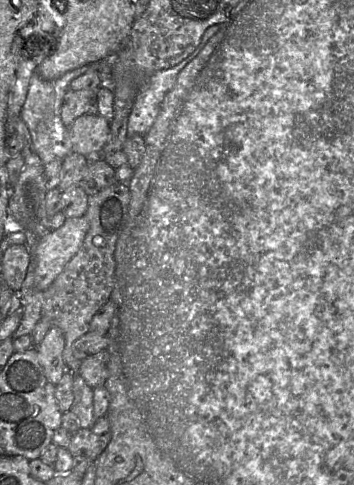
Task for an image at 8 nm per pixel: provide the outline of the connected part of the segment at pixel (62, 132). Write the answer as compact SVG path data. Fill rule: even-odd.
M100 61L98 62L97 64L90 64L90 65L84 65L84 66L81 66L79 68L76 68L74 70L71 70L65 74L63 74L61 77L59 77L58 79L54 80L54 81L48 81L48 80L45 80L43 79L39 73L37 71L34 71L31 78L30 78L30 82L29 82L29 88L28 88L28 92L27 92L27 96L26 96L26 99L24 101L24 104L22 106L22 109L21 109L21 113L20 113L20 117L21 119L25 122L25 124L28 126L29 128L29 132L30 132L30 136L31 136L31 140L32 140L32 144L34 146L34 149L36 151L36 153L38 154L38 156L40 157L41 161L43 162L44 165L48 164L49 162L52 162L53 160L56 160L56 159L61 159L61 160L64 160L65 157L72 152L70 146L69 146L69 139L68 139L68 128L64 125L62 119L61 119L61 107L62 107L62 103L63 103L63 100L64 100L64 96L66 94L66 92L69 90L69 85L71 83L71 81L80 76L80 75L83 75L85 74L92 66L94 65L99 65L99 64L104 64L104 65L108 65L109 68L112 67L112 64L109 63L108 61Z

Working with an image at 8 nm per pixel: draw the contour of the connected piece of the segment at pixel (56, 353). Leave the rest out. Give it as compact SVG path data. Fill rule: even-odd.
M52 326L43 341L37 347L39 360L49 382L57 385L66 371L63 358L65 336L63 331Z

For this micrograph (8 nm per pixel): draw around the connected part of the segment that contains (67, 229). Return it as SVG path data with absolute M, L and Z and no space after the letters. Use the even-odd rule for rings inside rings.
M86 216L69 218L57 230L44 235L33 253L34 288L45 291L76 255L88 231Z

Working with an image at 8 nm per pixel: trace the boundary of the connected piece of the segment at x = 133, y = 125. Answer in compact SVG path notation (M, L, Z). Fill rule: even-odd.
M186 59L174 67L156 71L138 90L127 123L128 136L144 136L155 122L166 94L186 65Z

